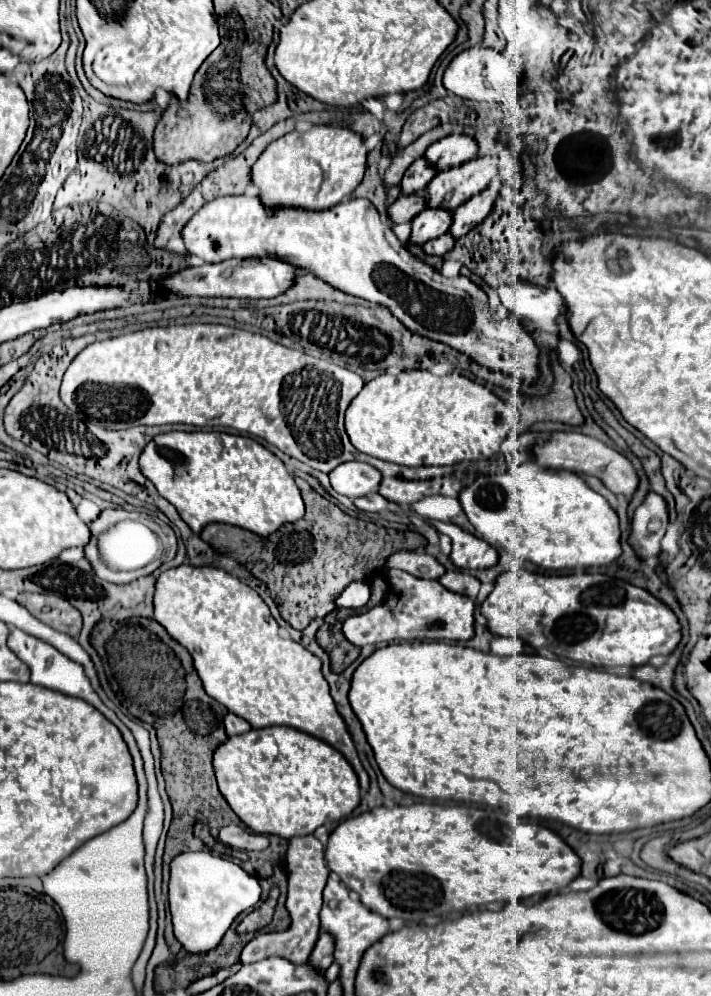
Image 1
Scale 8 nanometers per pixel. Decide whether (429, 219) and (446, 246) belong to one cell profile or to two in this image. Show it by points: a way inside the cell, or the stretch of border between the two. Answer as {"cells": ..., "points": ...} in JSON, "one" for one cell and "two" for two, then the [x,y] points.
{"cells":"two","points":[[422,247],[424,246],[424,244],[426,244],[426,242],[435,240],[436,238],[439,238],[440,236],[443,236],[444,234],[448,233]]}

